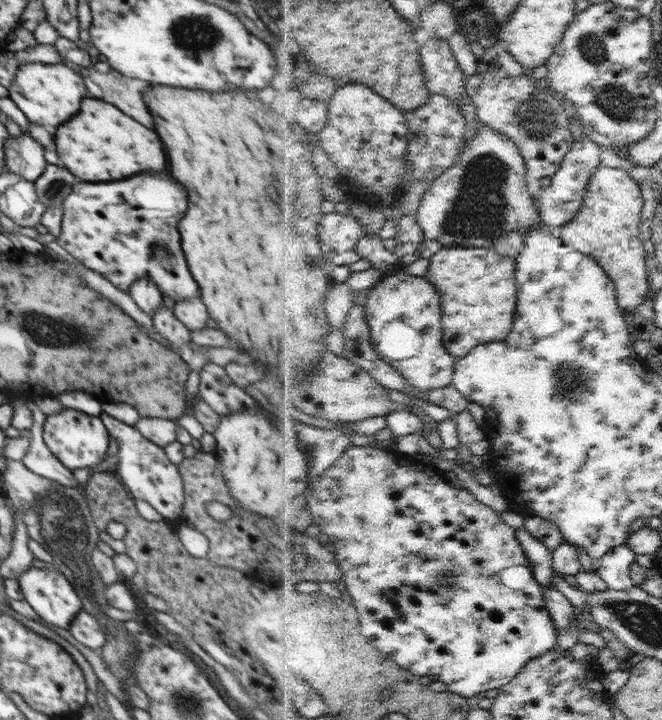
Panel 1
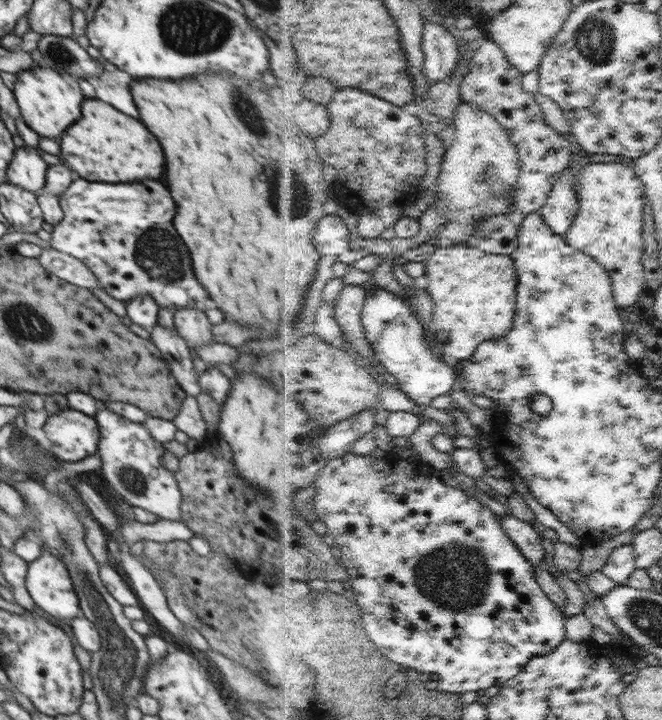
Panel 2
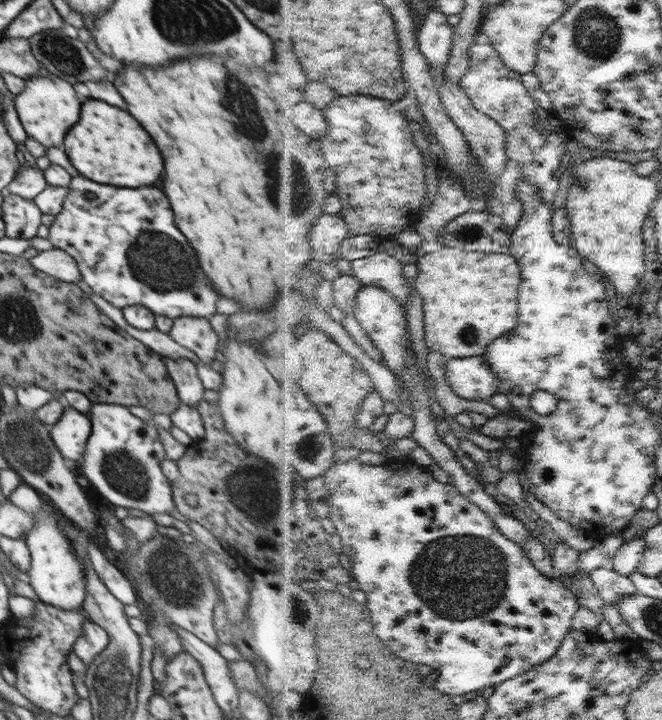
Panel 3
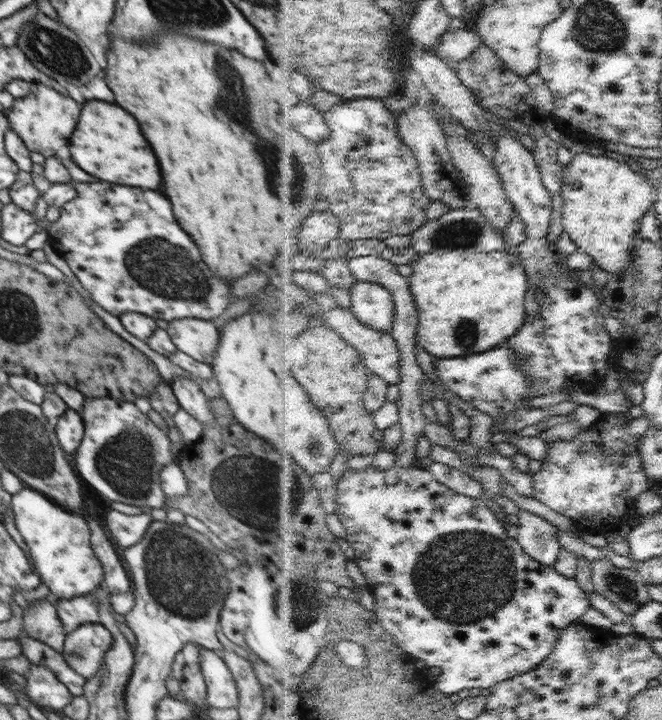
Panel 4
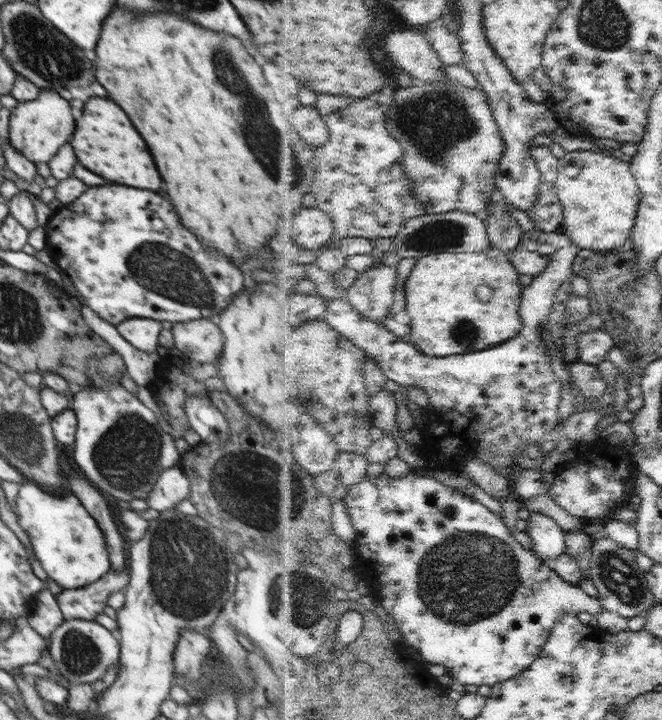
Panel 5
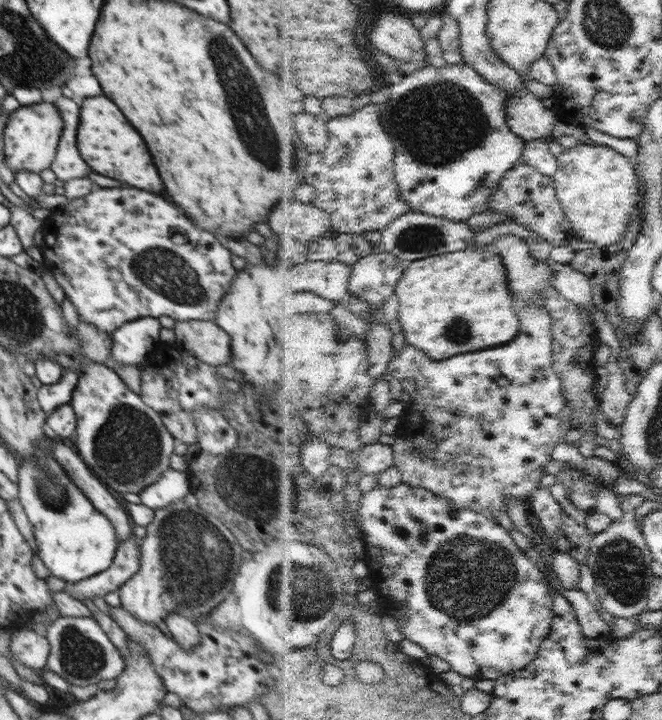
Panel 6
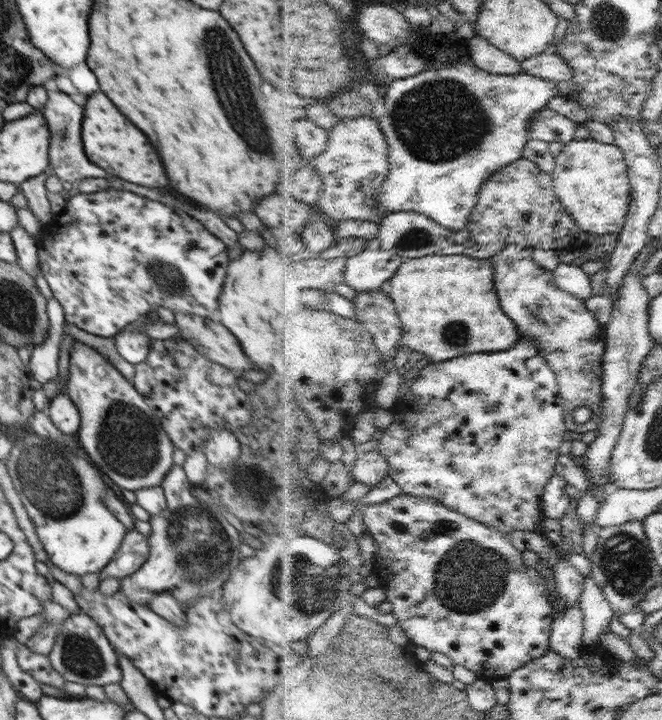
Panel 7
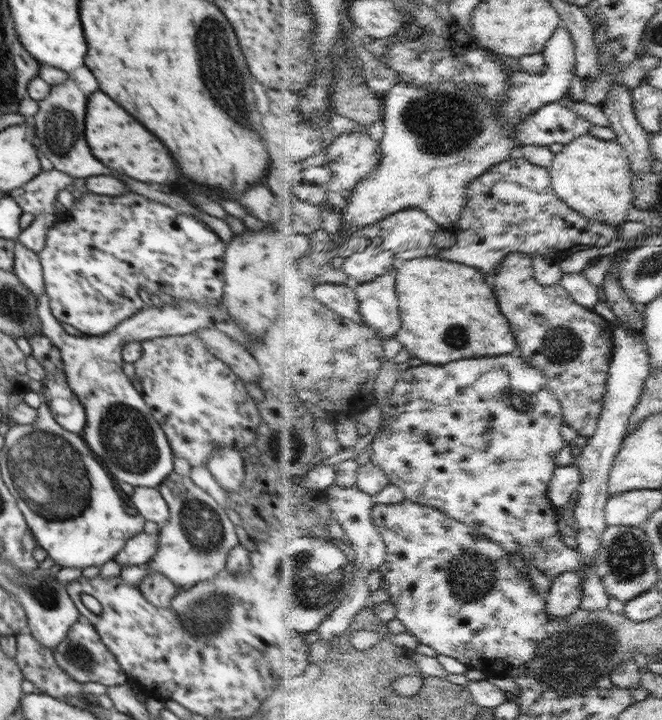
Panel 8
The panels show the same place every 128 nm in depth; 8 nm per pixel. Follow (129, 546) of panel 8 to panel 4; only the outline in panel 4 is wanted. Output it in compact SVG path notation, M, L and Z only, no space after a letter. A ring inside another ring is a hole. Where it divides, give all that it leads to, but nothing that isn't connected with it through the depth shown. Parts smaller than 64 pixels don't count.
M94 593L59 599L55 603L55 607L56 613L58 613L60 621L62 621L62 627L64 627L64 636L80 625L98 623L100 620L98 606L100 606L100 601L98 601L98 597Z

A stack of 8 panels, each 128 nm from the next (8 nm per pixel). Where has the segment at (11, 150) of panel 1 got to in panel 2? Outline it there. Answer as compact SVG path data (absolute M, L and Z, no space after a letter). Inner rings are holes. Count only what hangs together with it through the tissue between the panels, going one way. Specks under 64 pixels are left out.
M24 145L14 150L14 158L8 164L6 181L38 194L46 184L46 171L47 165L39 148Z

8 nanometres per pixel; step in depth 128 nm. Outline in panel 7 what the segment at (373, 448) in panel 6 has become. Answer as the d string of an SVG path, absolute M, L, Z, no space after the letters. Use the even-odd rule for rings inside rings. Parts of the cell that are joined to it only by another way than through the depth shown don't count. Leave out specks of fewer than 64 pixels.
M378 449L358 456L353 474L357 485L374 488L389 476L390 464Z

